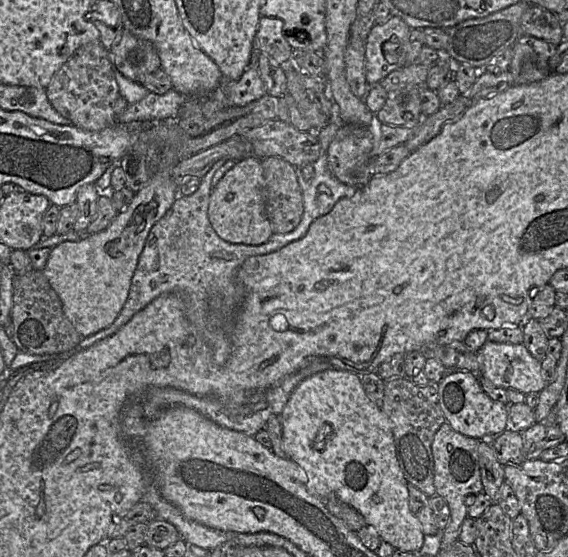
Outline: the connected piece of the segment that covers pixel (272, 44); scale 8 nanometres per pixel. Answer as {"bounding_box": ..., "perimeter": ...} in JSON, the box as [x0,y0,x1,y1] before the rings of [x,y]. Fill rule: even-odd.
{"bounding_box":[254,16,294,64],"perimeter":[[[261,16],[254,39],[254,49],[268,54],[278,64],[289,60],[294,52],[283,36],[283,24],[280,18]]]}

